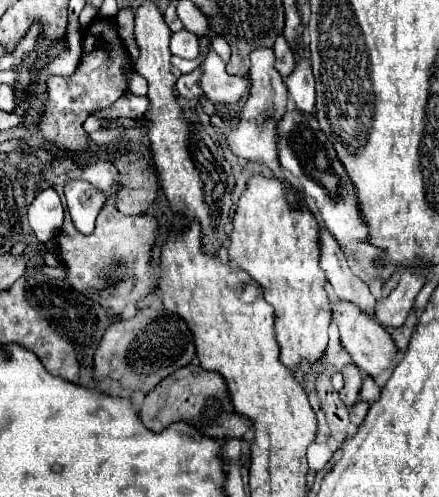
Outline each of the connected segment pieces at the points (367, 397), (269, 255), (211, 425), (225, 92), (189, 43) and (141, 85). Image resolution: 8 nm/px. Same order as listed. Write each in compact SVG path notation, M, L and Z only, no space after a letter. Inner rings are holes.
M366 376L362 382L362 390L360 390L360 400L364 402L374 402L380 396L380 386L374 382L372 376Z
M262 174L252 176L246 192L238 202L238 210L234 214L234 230L230 236L230 266L234 270L246 270L268 294L268 304L276 310L276 338L280 344L280 362L296 372L296 366L302 362L314 364L320 360L328 346L328 326L330 326L330 302L324 290L326 276L322 274L320 264L320 248L318 248L318 220L316 216L302 206L300 210L290 210L286 202L286 194L282 190L282 182L278 178L266 178Z
M192 364L170 374L152 392L148 392L138 414L142 424L152 432L162 432L172 422L188 422L202 436L216 440L242 438L250 430L250 422L234 412L224 378L216 372L206 372L200 366Z
M208 44L208 52L200 64L200 88L202 94L214 104L236 104L248 90L250 78L248 76L230 76L226 72L226 64L222 58L212 50Z
M180 30L176 34L172 34L170 38L170 52L182 58L196 58L198 56L198 38L192 32Z
M130 72L130 76L126 78L126 82L128 82L128 90L132 94L136 94L136 96L144 96L146 94L146 80L140 74Z

